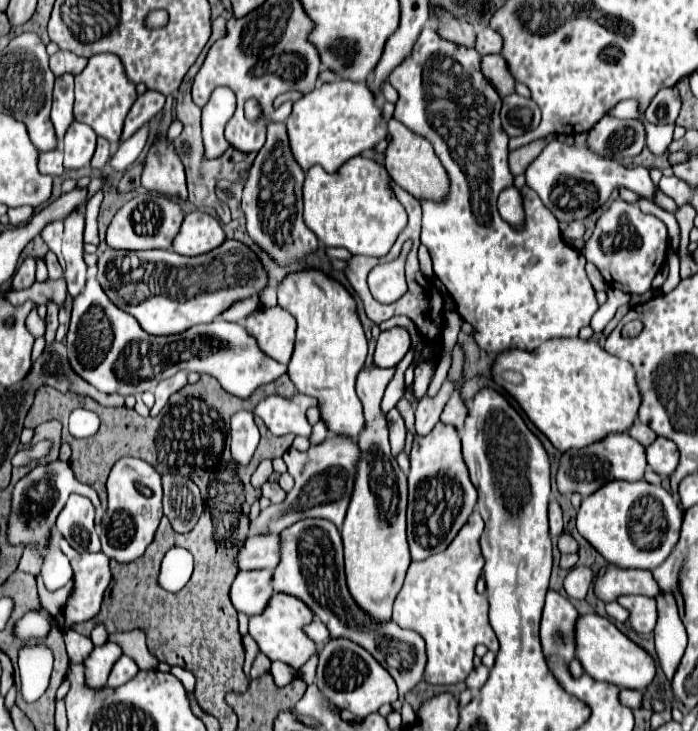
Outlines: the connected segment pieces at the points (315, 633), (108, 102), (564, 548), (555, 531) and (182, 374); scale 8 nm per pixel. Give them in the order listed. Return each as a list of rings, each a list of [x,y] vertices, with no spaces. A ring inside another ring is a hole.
[[[314,619],[314,623],[306,629],[306,633],[308,633],[316,643],[320,643],[320,645],[324,645],[324,643],[328,641],[328,637],[330,637],[328,627],[326,627],[320,619]]]
[[[106,53],[94,55],[88,61],[86,71],[82,71],[82,75],[76,77],[74,93],[76,93],[76,101],[74,101],[76,121],[90,125],[96,131],[96,135],[108,139],[112,145],[118,145],[124,119],[138,97],[136,85],[130,83],[130,79],[126,79],[126,73],[122,71],[122,63],[118,63],[114,55],[106,55]]]
[[[562,533],[558,537],[558,549],[560,549],[560,553],[576,553],[578,551],[578,543],[576,543],[576,539],[572,535]]]
[[[550,501],[550,535],[556,537],[562,533],[562,509],[556,501]]]
[[[178,371],[174,377],[170,377],[170,379],[164,379],[162,383],[158,383],[158,387],[156,387],[156,391],[154,391],[154,395],[156,395],[156,403],[154,403],[154,407],[150,409],[150,417],[156,417],[158,413],[160,413],[160,409],[168,403],[168,399],[170,399],[170,395],[172,393],[176,393],[178,389],[182,389],[188,381],[186,381],[186,371]]]

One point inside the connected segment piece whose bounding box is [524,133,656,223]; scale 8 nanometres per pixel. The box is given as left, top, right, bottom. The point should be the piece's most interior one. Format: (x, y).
(571, 181)

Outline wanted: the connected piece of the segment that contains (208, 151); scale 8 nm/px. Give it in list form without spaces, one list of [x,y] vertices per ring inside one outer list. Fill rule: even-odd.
[[[218,87],[202,109],[202,139],[206,159],[218,159],[230,147],[224,139],[224,125],[234,115],[236,95],[228,87]]]

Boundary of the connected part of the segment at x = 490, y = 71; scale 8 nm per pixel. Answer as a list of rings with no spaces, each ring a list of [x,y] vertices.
[[[484,55],[480,59],[480,69],[500,97],[514,93],[514,77],[510,75],[510,71],[506,71],[506,63],[500,55]]]

